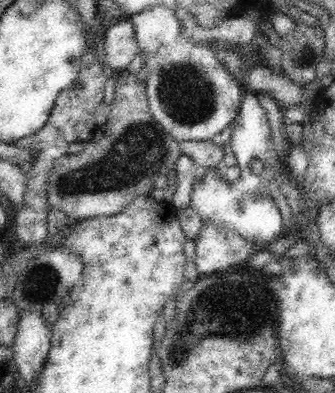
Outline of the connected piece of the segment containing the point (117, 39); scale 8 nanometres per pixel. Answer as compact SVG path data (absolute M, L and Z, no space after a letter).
M125 16L104 30L104 58L107 68L122 71L140 52L135 28L130 17Z

